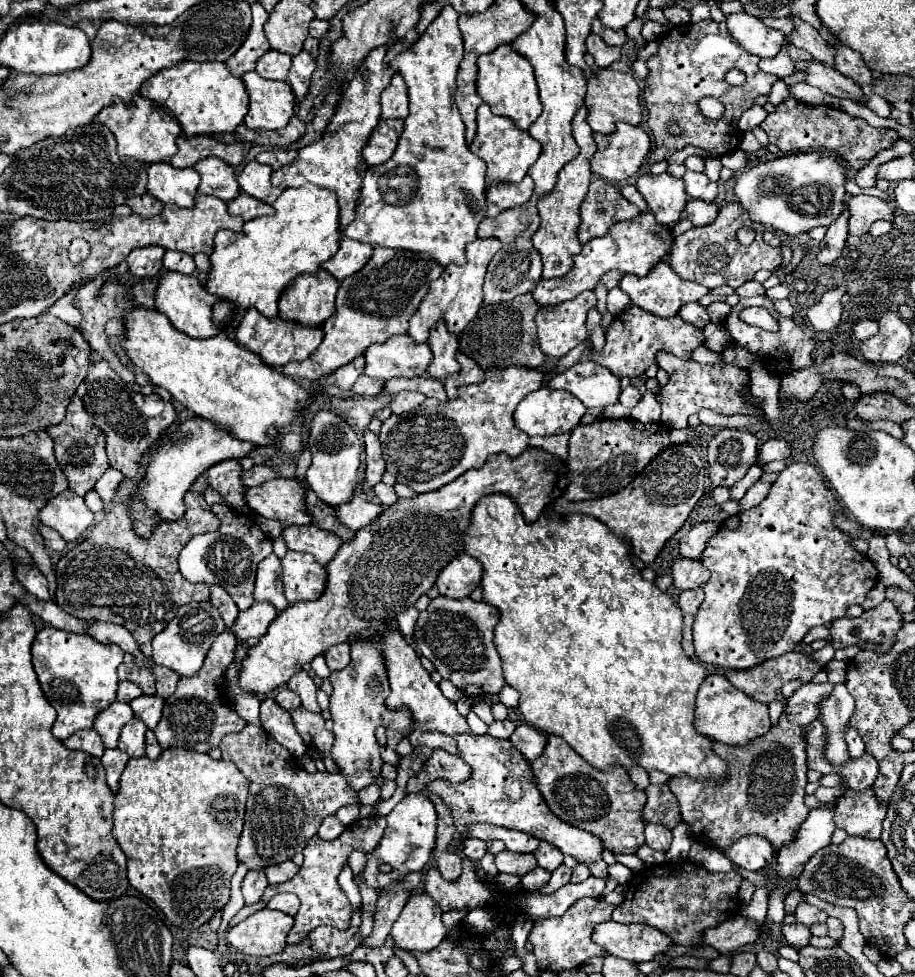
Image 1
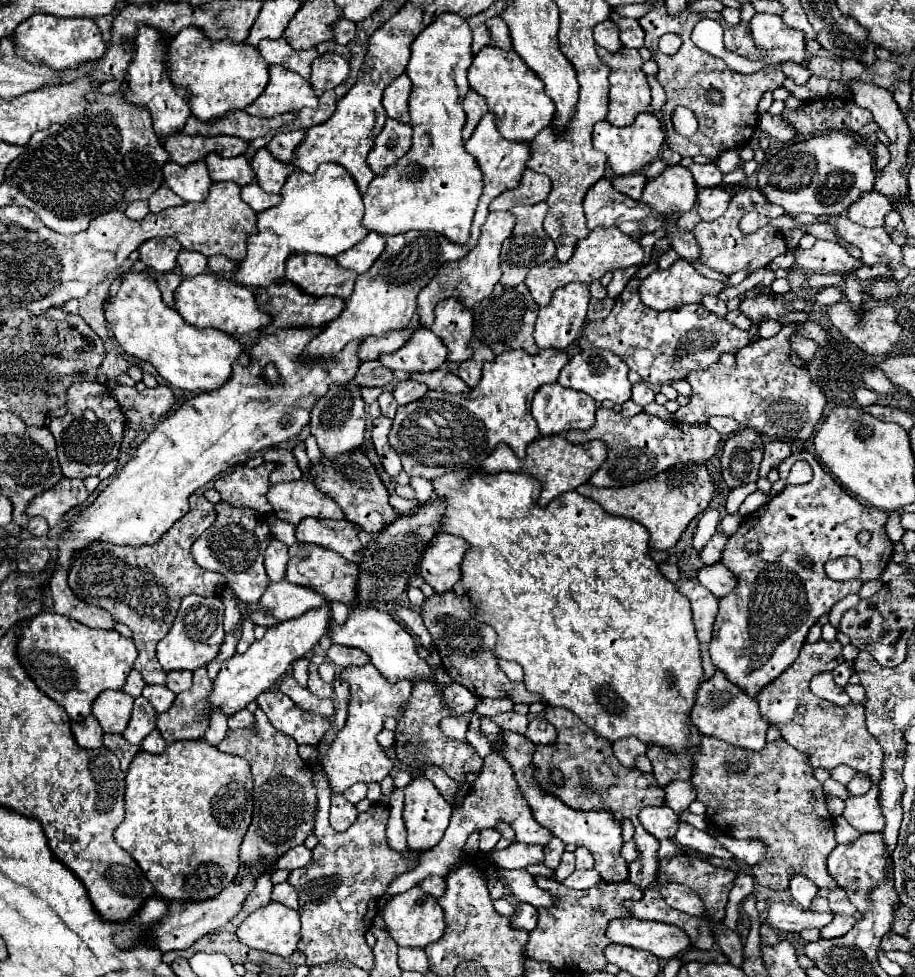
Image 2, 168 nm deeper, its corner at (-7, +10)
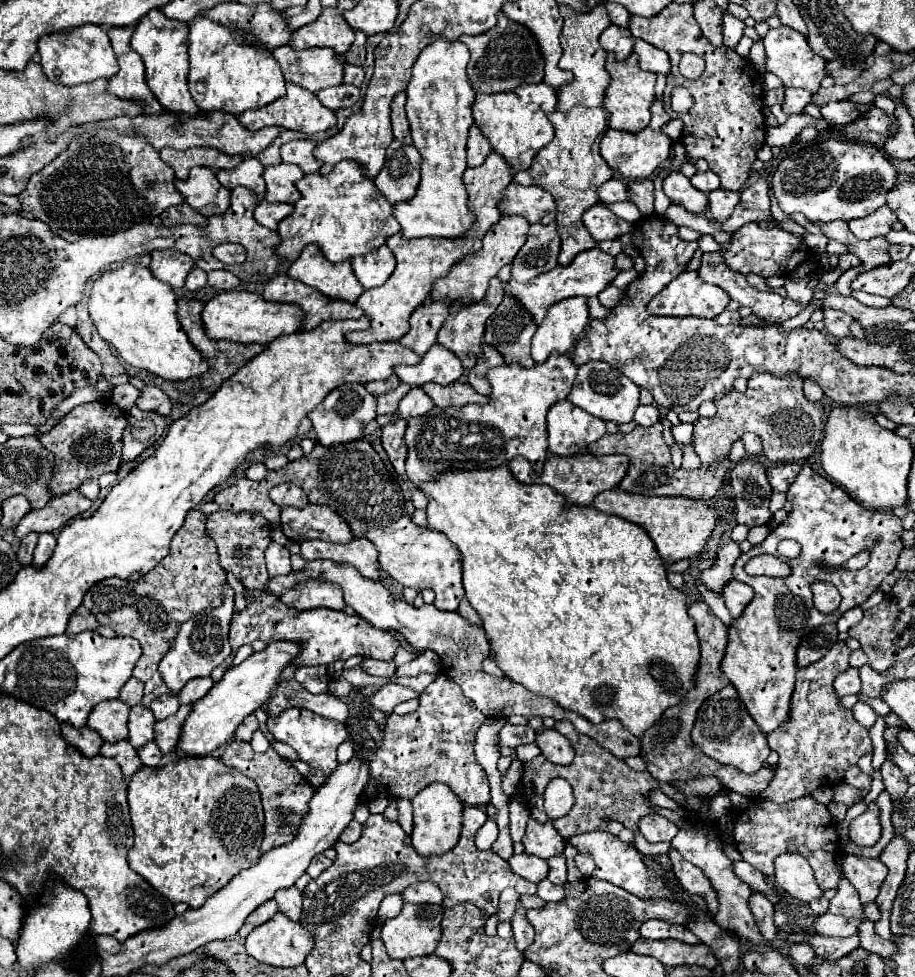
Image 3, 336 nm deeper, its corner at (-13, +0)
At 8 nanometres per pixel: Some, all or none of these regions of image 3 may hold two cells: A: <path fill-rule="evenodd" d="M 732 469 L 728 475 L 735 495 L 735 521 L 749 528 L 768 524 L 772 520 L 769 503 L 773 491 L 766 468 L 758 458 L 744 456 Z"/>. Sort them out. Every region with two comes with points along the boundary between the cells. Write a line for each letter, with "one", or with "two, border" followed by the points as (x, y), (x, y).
A: one

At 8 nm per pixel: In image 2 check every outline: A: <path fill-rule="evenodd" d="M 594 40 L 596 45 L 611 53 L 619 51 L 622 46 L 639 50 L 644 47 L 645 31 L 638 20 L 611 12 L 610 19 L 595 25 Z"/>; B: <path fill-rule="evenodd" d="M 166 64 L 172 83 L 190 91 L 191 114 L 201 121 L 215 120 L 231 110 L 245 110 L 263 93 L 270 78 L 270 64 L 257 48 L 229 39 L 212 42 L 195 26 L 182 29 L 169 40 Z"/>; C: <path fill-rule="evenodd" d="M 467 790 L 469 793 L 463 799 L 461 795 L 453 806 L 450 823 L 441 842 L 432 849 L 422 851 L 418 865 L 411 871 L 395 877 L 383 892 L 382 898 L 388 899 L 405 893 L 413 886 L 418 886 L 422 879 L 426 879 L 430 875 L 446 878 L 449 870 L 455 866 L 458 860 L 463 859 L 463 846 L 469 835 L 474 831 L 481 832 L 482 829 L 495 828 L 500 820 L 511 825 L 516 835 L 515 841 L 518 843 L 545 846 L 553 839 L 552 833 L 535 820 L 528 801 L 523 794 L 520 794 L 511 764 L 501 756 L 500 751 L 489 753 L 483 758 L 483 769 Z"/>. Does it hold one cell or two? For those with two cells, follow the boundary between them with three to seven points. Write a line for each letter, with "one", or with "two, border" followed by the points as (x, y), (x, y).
A: two, border (610, 17), (619, 29), (619, 40), (622, 45)
B: one
C: one

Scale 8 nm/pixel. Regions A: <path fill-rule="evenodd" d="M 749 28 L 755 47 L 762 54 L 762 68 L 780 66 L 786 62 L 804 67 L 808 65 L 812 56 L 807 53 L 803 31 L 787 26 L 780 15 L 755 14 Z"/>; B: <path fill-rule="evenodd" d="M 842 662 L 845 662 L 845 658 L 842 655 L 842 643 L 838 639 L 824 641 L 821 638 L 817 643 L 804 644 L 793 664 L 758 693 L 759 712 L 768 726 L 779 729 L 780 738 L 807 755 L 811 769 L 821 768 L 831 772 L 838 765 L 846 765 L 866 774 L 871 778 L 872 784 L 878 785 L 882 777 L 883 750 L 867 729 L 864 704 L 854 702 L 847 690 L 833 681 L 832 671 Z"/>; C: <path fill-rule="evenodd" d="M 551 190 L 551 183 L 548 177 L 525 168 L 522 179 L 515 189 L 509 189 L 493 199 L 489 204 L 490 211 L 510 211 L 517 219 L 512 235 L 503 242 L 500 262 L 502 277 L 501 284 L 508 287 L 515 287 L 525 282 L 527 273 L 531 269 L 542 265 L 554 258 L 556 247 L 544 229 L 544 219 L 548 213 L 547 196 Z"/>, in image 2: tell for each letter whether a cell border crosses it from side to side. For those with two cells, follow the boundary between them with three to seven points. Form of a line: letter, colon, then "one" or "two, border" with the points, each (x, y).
A: one
B: two, border (831, 672), (818, 673), (810, 681), (812, 691), (835, 703), (848, 703), (851, 699)
C: two, border (545, 202), (517, 204), (509, 210)

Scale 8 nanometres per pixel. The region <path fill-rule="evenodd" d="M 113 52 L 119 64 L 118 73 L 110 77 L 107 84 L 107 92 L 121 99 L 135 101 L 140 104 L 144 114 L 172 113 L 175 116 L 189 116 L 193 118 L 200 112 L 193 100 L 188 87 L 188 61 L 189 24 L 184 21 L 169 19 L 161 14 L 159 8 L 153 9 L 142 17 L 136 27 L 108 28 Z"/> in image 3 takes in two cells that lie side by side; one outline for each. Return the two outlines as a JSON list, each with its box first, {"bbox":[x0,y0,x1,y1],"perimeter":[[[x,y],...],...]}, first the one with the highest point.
[{"bbox":[130,8,200,118],"perimeter":[[[159,8],[153,9],[142,17],[134,27],[130,45],[137,54],[143,58],[145,68],[145,81],[147,87],[163,107],[164,112],[175,116],[189,116],[193,118],[200,112],[193,100],[188,87],[188,61],[189,24],[184,21],[169,19],[161,14]]]},{"bbox":[107,28,164,114],"perimeter":[[[108,28],[107,32],[119,64],[118,73],[108,80],[107,92],[115,97],[137,102],[144,114],[164,112],[153,92],[147,87],[143,58],[130,45],[134,28]]]}]

